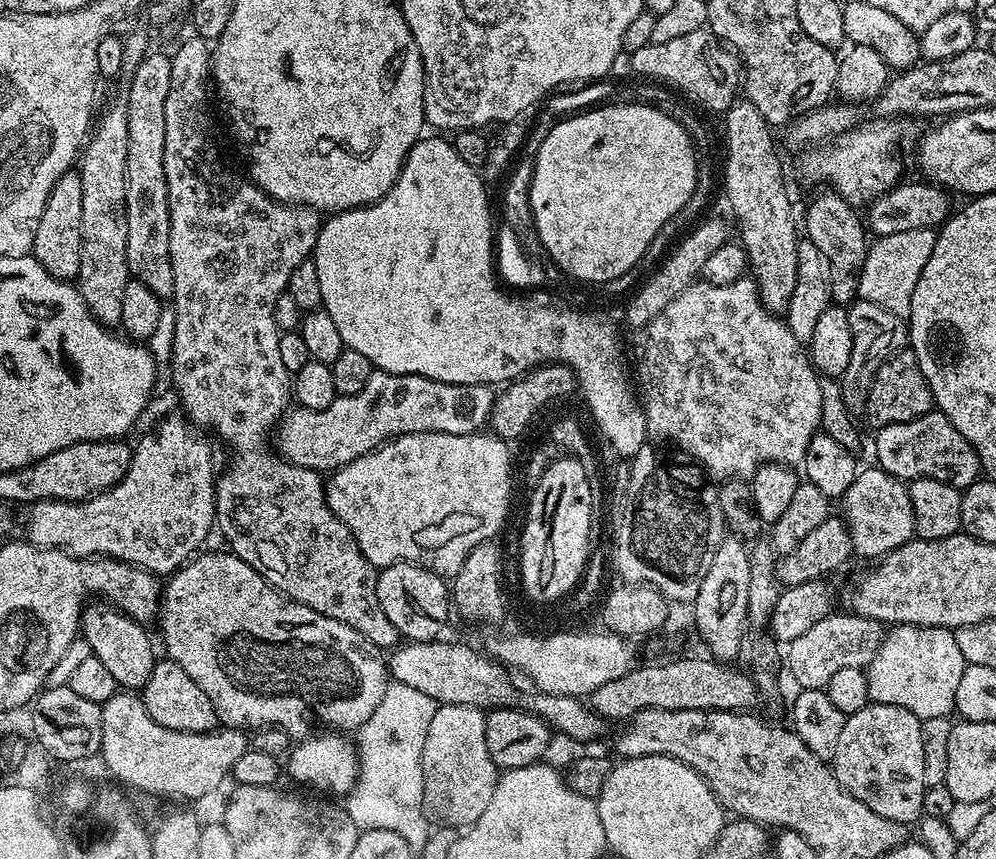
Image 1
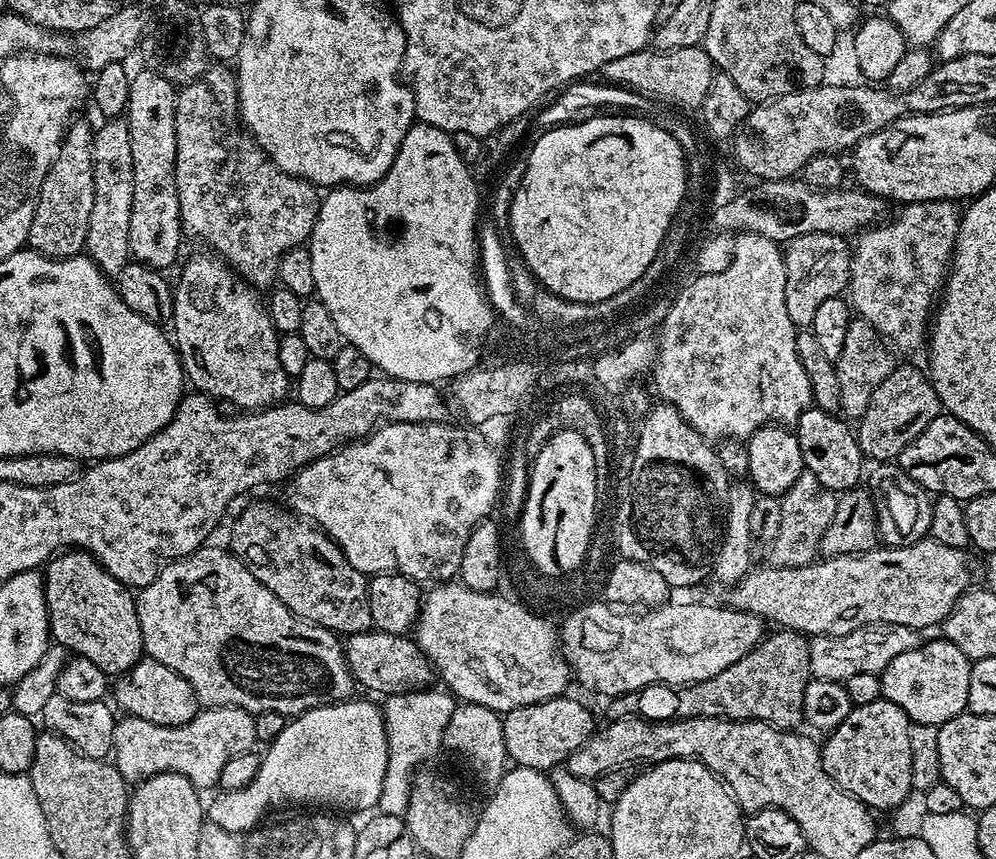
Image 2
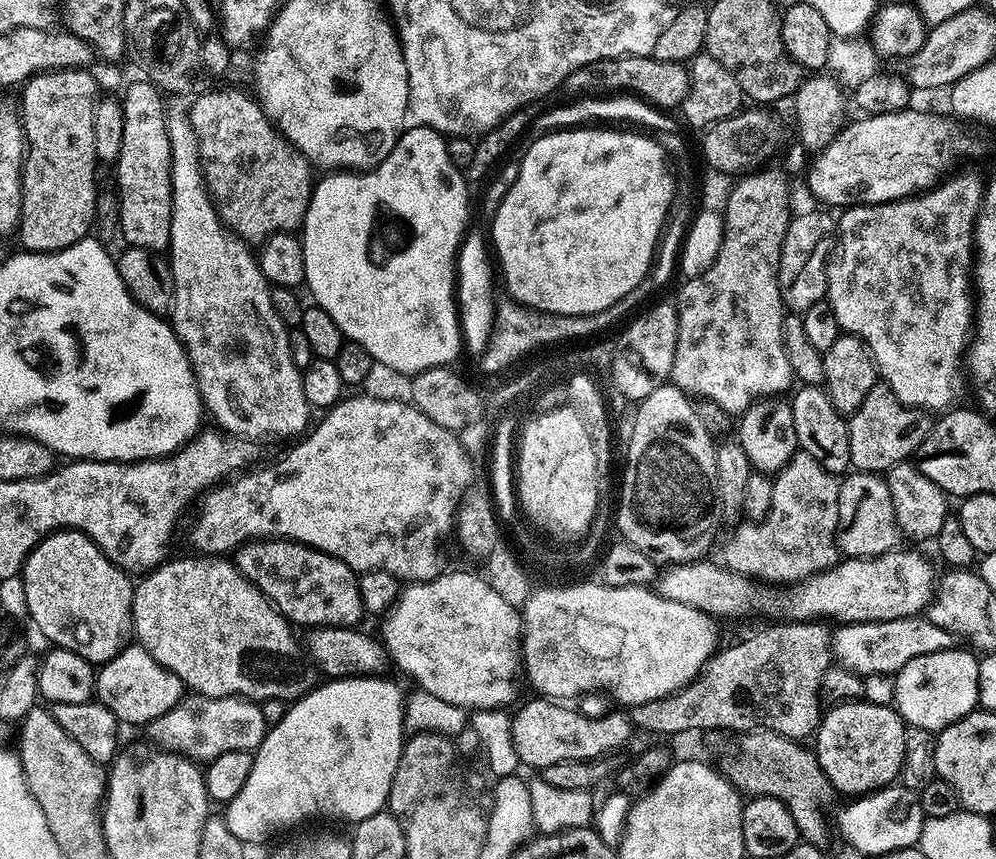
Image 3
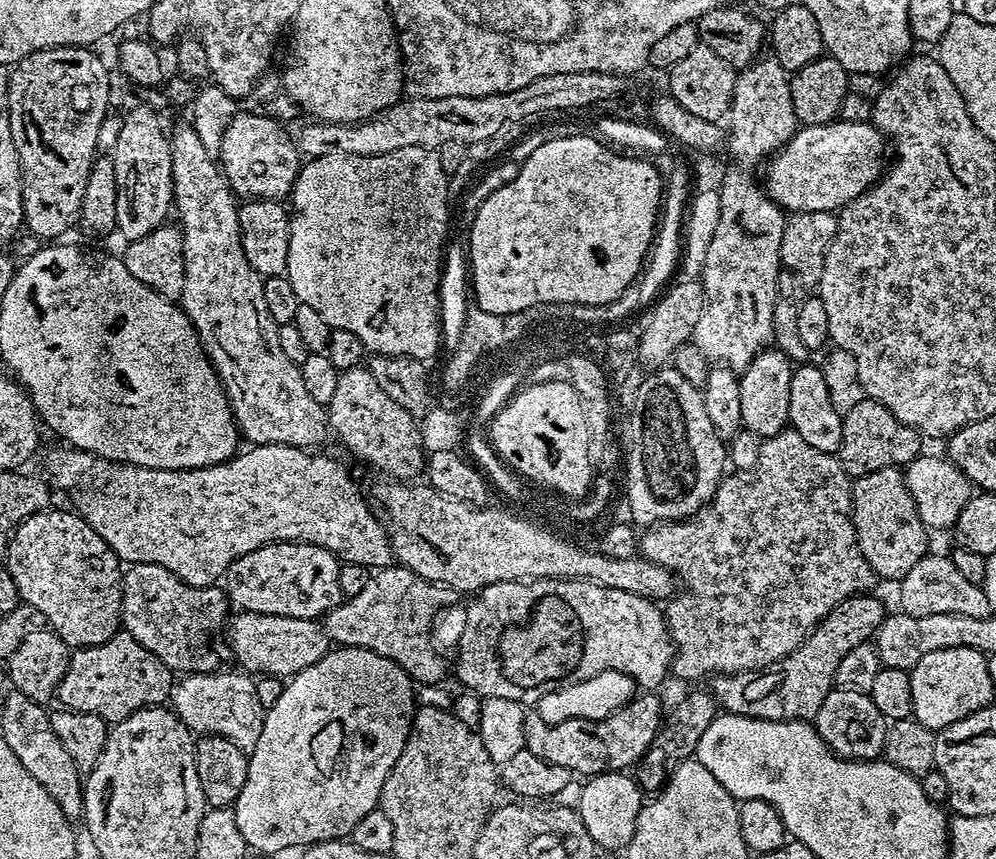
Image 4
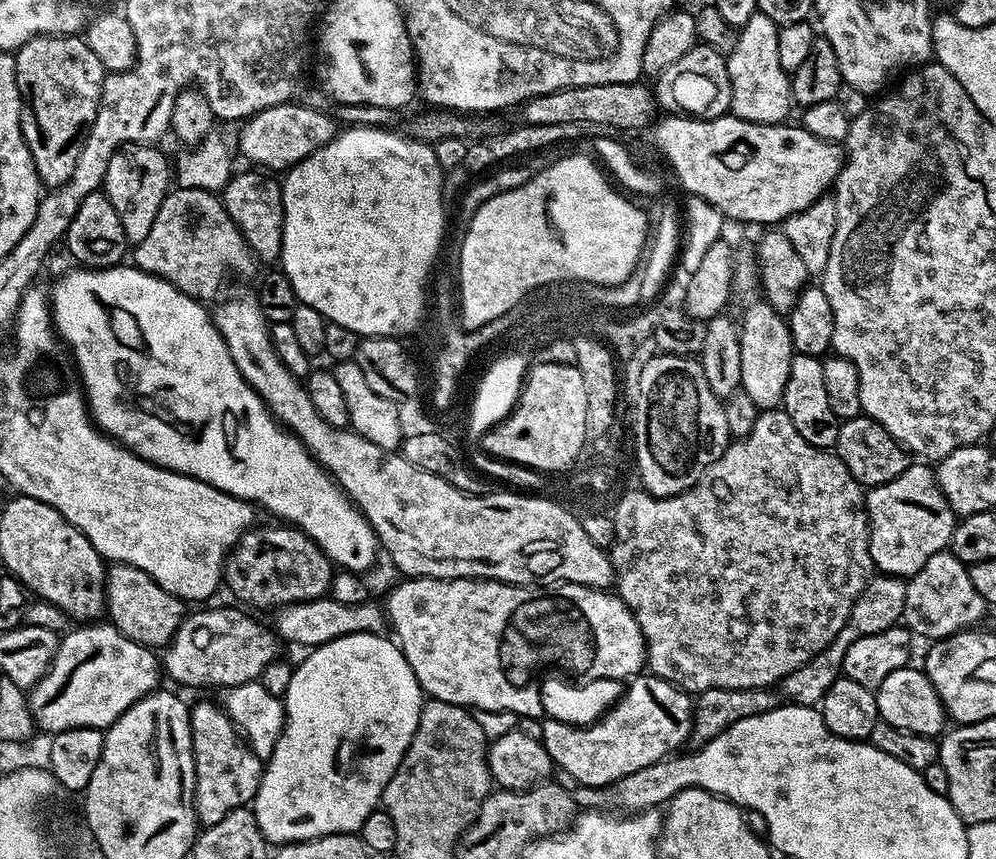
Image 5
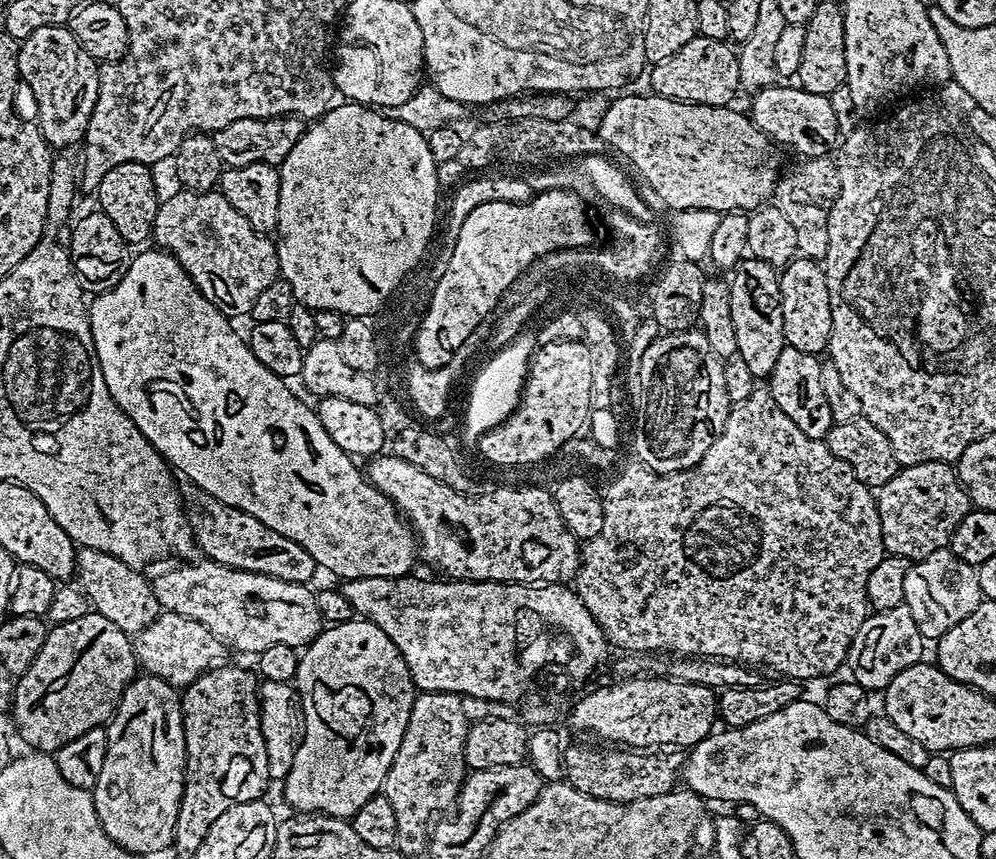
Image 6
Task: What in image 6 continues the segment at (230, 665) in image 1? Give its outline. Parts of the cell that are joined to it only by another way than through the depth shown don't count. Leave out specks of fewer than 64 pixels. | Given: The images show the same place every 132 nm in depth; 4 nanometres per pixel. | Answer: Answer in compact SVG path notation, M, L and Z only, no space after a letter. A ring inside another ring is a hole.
M80 548L76 554L76 576L78 587L88 598L89 605L102 618L110 618L118 630L135 634L150 626L162 609L152 592L152 580L144 577L143 571L126 566L118 558L102 550Z

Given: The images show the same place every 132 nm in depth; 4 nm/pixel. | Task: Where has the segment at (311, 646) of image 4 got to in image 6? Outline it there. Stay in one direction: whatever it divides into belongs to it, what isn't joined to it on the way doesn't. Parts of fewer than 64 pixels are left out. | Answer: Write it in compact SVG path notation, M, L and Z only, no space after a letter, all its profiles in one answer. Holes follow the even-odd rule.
M161 611L156 620L142 631L135 633L132 649L137 665L147 675L162 678L171 688L183 690L193 684L204 672L212 668L222 668L229 663L230 649L206 626L187 620L177 612Z

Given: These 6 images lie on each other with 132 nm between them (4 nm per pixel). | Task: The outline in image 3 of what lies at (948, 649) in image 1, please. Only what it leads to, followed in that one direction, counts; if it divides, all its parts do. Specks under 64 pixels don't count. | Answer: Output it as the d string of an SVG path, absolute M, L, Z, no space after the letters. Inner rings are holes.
M963 647L938 650L934 654L922 654L922 658L910 658L910 662L906 662L906 666L902 666L899 672L895 673L894 707L904 719L905 725L938 734L946 726L977 711L980 703L980 660L975 651Z

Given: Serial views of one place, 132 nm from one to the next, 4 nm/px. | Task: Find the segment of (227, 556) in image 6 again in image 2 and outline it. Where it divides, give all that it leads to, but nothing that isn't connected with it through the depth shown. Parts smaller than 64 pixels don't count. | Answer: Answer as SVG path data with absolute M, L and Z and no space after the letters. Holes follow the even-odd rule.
M256 500L253 504L246 505L232 528L230 548L251 570L254 578L258 578L258 582L262 582L262 586L274 593L296 616L301 616L312 624L321 624L323 628L345 637L369 631L373 627L365 573L350 566L346 554L342 554L338 545L321 528L287 507L279 508L268 500Z

